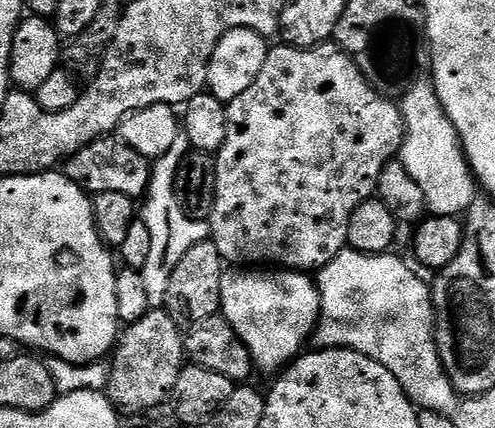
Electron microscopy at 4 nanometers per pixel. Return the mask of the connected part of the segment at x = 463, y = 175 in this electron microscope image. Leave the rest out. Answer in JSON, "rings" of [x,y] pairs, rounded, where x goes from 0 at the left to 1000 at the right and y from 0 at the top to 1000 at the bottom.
{"rings":[[[885,248],[846,250],[838,259],[846,280],[824,276],[810,379],[824,411],[848,435],[857,453],[861,491],[873,505],[933,505],[945,479],[964,463],[964,421],[952,404],[935,336],[915,290],[903,285]]]}

